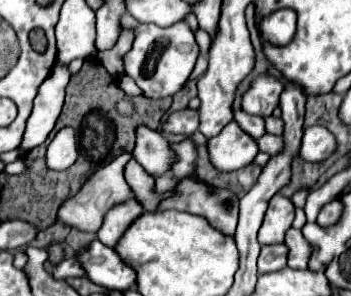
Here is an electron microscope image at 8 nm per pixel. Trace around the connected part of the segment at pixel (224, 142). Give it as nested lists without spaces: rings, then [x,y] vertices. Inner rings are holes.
[[[231,120],[219,136],[209,140],[209,154],[215,168],[221,172],[239,170],[253,162],[257,154],[257,142],[241,130],[241,126]]]

